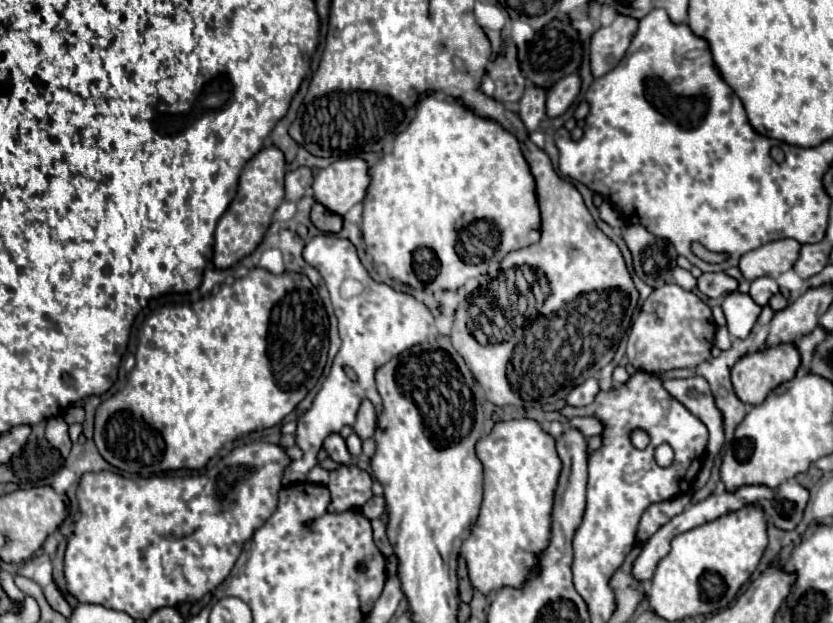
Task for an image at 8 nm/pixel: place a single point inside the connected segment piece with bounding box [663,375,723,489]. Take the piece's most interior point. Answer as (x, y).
(694, 394)

